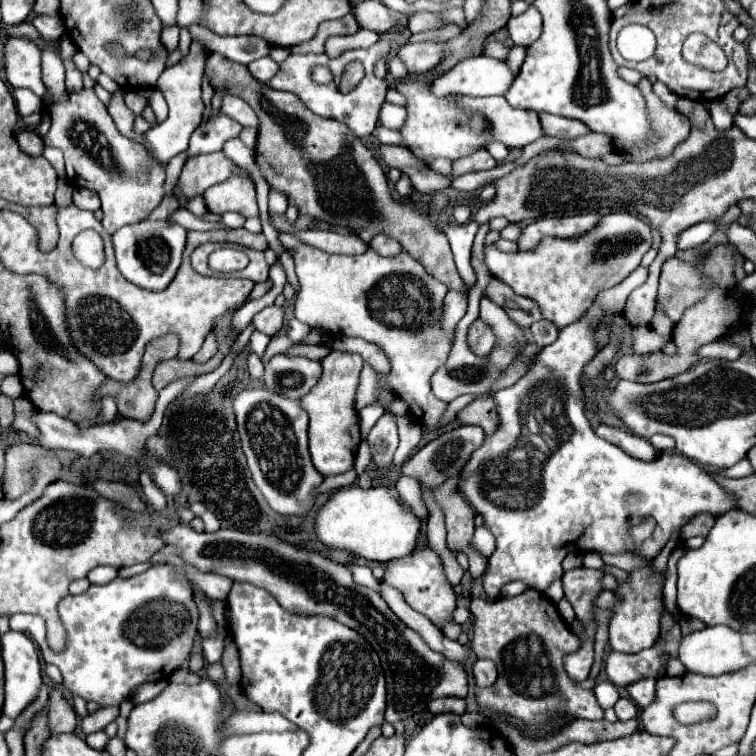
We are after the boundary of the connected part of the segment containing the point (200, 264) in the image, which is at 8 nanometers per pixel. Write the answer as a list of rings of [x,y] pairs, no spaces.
[[[222,242],[222,244],[202,244],[202,246],[198,246],[198,248],[194,250],[194,254],[192,254],[192,268],[198,270],[200,274],[208,276],[208,274],[210,274],[210,268],[208,268],[208,256],[210,256],[214,250],[224,248],[224,246],[226,246],[224,242]]]

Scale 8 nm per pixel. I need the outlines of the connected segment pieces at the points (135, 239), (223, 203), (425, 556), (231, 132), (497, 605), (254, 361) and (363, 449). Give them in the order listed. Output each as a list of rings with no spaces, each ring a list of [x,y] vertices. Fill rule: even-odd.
[[[142,220],[136,224],[128,224],[112,234],[118,270],[132,284],[146,290],[162,290],[166,288],[182,260],[182,252],[186,246],[186,228],[176,222],[164,220]]]
[[[234,176],[222,184],[216,184],[204,192],[206,206],[210,212],[238,212],[246,218],[258,216],[256,190],[248,178]]]
[[[420,544],[420,548],[416,548],[410,556],[406,556],[402,560],[390,562],[386,566],[386,578],[384,578],[384,582],[388,582],[390,586],[398,588],[404,594],[406,602],[416,612],[428,616],[436,626],[452,620],[452,612],[456,608],[456,594],[452,592],[452,586],[444,578],[438,554],[430,546],[422,546]]]
[[[212,110],[210,114],[212,120],[208,120],[206,126],[200,126],[194,130],[190,138],[190,148],[188,156],[194,154],[208,154],[208,152],[218,152],[222,150],[222,144],[230,138],[238,138],[242,126],[236,120],[230,120],[218,110]]]
[[[530,588],[518,596],[494,602],[474,598],[470,612],[476,618],[470,650],[476,658],[490,658],[499,672],[494,688],[476,690],[480,706],[500,714],[512,714],[522,722],[544,722],[560,712],[586,720],[604,718],[604,710],[596,702],[594,692],[576,688],[576,682],[564,670],[564,656],[578,650],[580,640],[568,630],[550,598]]]
[[[254,352],[248,358],[248,370],[250,370],[250,374],[252,374],[254,380],[258,380],[258,382],[264,380],[264,364],[262,364],[262,360]]]
[[[362,442],[360,448],[358,448],[358,454],[356,454],[356,470],[358,470],[358,474],[362,474],[362,472],[368,468],[370,462],[372,462],[372,458],[370,458],[370,448],[368,448],[366,442]]]

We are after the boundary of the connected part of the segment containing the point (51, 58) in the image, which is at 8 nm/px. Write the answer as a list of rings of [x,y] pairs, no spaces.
[[[44,50],[42,52],[42,74],[44,74],[44,84],[50,86],[50,94],[52,100],[58,96],[62,96],[64,92],[64,66],[62,62],[56,58],[54,50]]]

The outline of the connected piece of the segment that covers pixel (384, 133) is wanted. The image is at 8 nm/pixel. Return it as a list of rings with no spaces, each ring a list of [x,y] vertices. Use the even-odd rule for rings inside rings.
[[[378,126],[376,128],[376,134],[378,134],[380,144],[404,144],[402,142],[402,136],[396,130],[388,130],[384,126]]]

